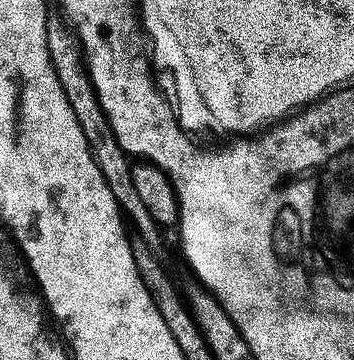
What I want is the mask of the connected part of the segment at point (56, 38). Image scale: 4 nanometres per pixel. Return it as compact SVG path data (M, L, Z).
M54 19L49 21L49 52L61 85L68 94L68 100L76 112L77 120L89 140L90 148L94 151L94 157L97 158L97 164L101 168L101 173L104 174L105 181L108 182L109 189L112 190L113 197L117 200L118 207L122 209L127 221L132 226L134 224L140 232L139 241L148 246L159 259L163 259L165 257L163 231L140 198L133 182L131 159L123 151L117 133L112 130L100 106L98 94L85 67L85 51L81 41L60 20L59 22Z

